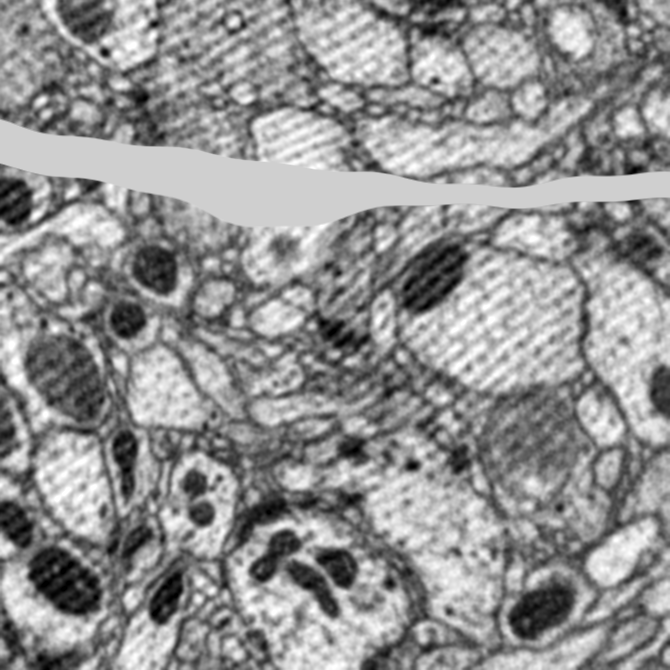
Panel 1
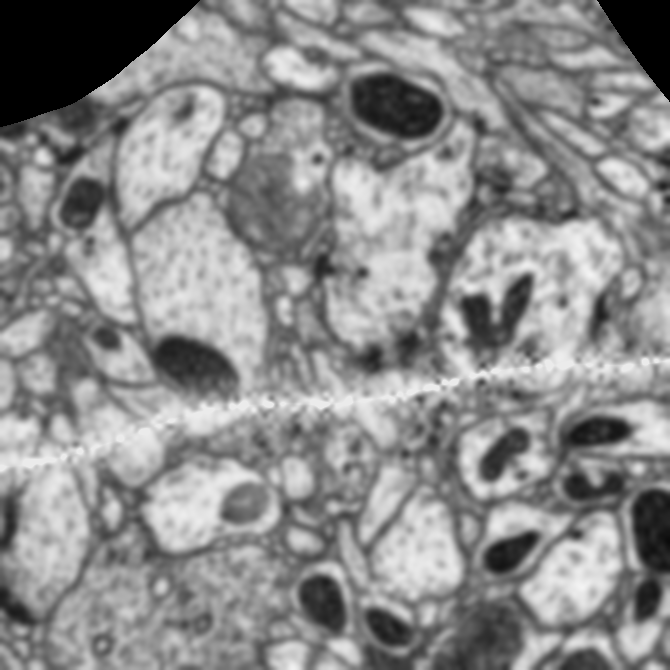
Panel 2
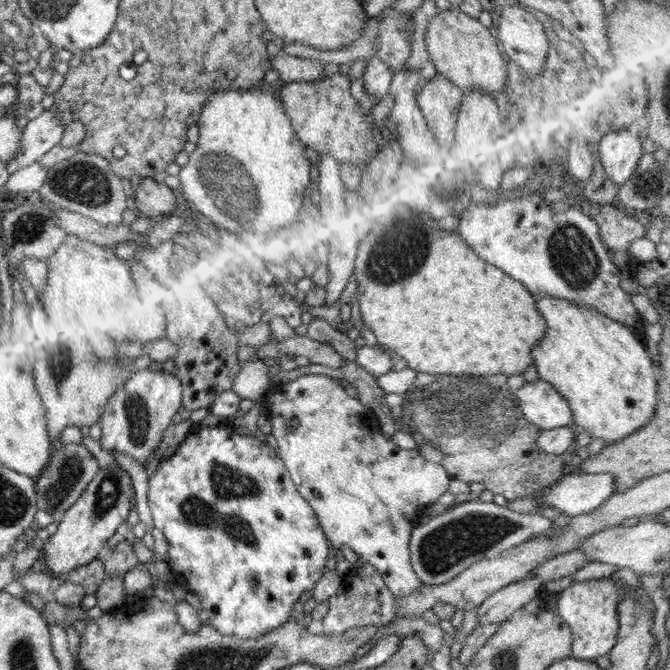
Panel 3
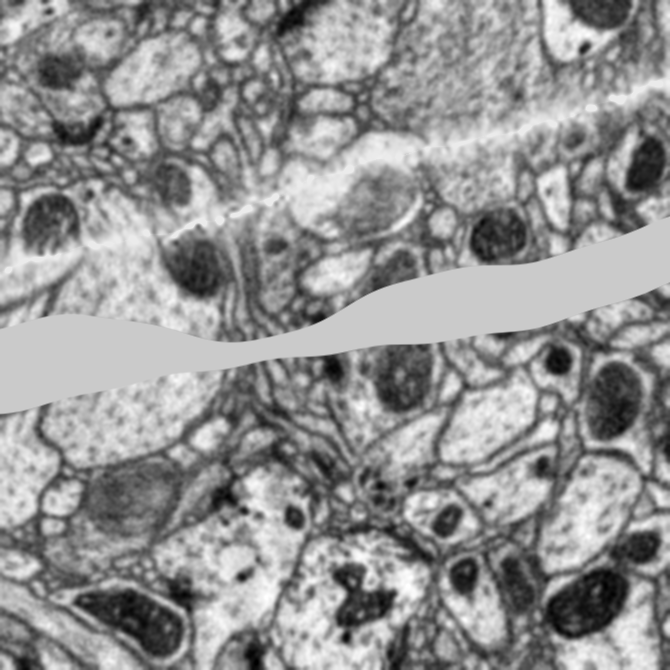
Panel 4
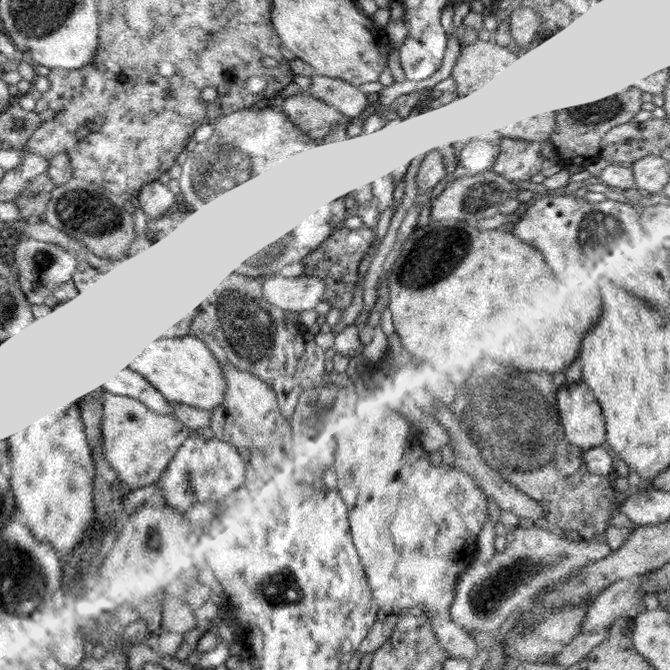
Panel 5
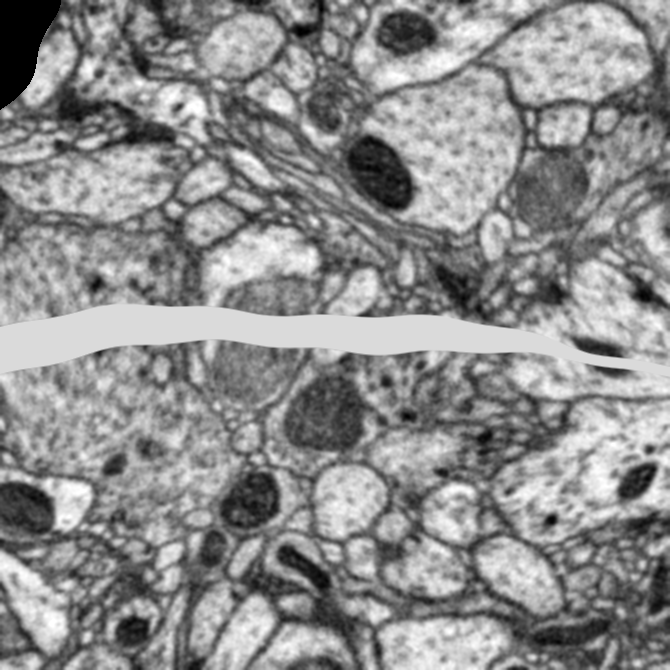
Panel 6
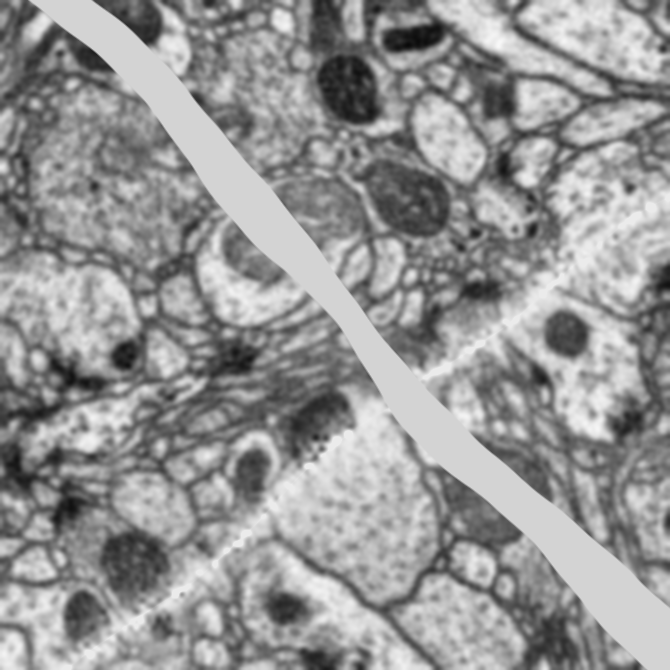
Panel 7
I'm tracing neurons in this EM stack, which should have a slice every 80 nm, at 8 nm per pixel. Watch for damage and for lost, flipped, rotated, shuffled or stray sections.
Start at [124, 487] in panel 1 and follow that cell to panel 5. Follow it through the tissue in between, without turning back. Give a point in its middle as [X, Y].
[138, 441]

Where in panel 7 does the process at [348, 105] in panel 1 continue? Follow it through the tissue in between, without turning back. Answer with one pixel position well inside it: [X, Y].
[166, 360]

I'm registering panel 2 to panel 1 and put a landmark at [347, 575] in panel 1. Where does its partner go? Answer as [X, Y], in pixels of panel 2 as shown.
[487, 293]

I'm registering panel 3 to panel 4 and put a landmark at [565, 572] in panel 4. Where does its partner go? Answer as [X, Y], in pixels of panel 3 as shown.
[21, 477]

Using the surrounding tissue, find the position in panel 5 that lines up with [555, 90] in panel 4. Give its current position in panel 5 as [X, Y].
[77, 85]

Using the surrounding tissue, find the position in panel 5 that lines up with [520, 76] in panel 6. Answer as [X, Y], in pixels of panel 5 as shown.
[611, 345]

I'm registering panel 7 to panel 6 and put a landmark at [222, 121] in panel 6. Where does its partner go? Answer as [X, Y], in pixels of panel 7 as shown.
[152, 416]

